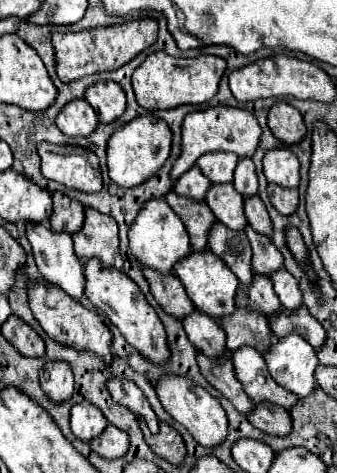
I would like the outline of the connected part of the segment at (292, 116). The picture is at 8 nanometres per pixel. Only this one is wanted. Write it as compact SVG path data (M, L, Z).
M275 103L271 107L271 111L269 111L269 129L285 145L301 143L301 139L307 133L301 113L297 109L293 109L291 105L287 105L287 103Z

